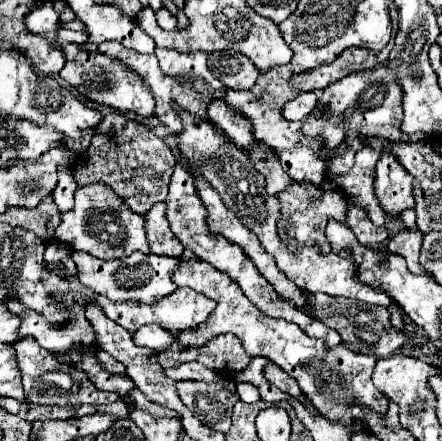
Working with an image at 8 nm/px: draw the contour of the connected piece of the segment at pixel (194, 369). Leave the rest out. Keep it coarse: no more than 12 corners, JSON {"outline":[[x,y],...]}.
{"outline":[[198,362],[164,370],[174,380],[212,382],[218,376]]}

